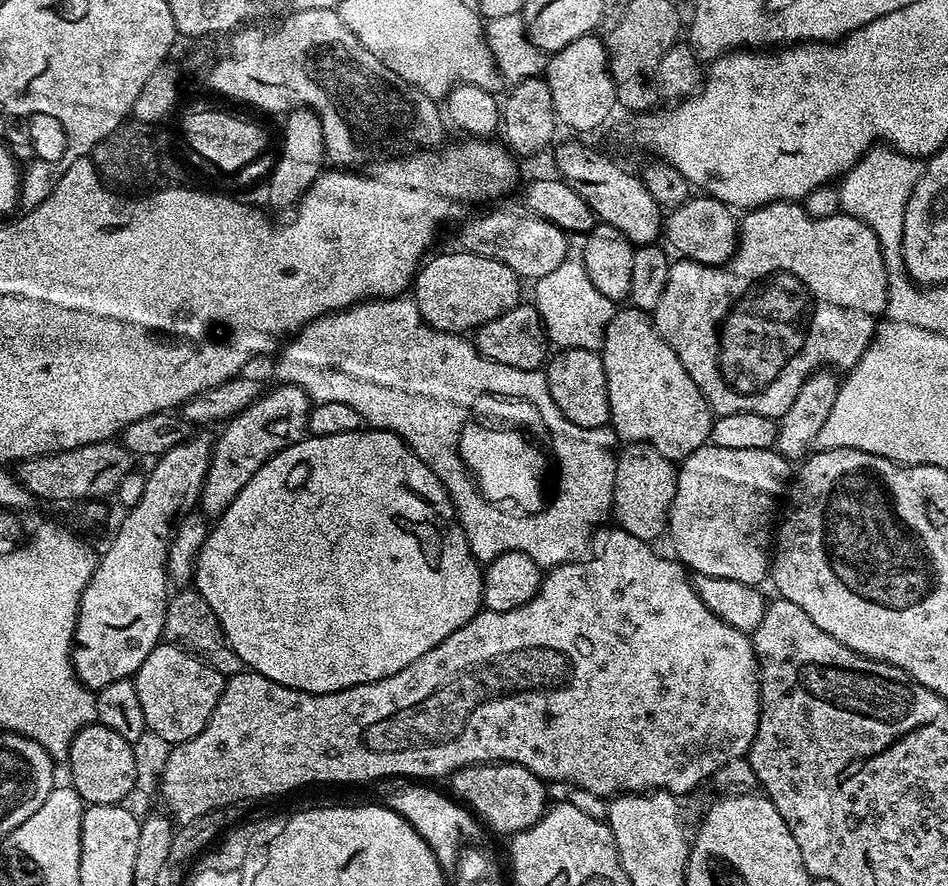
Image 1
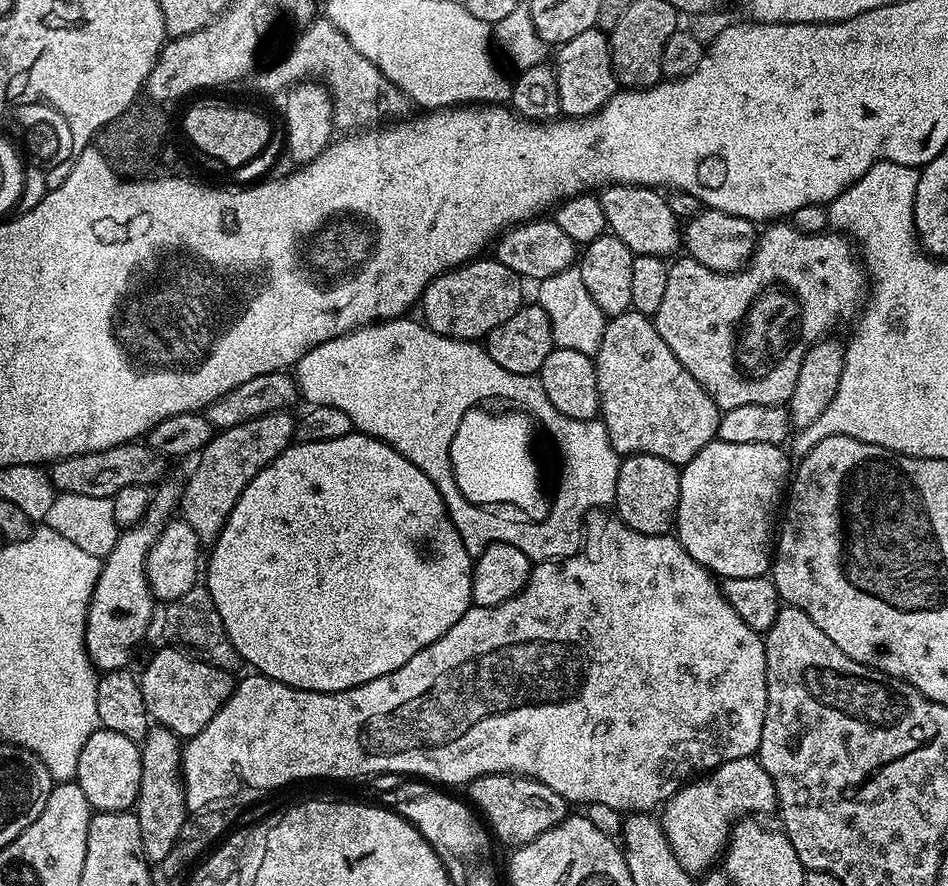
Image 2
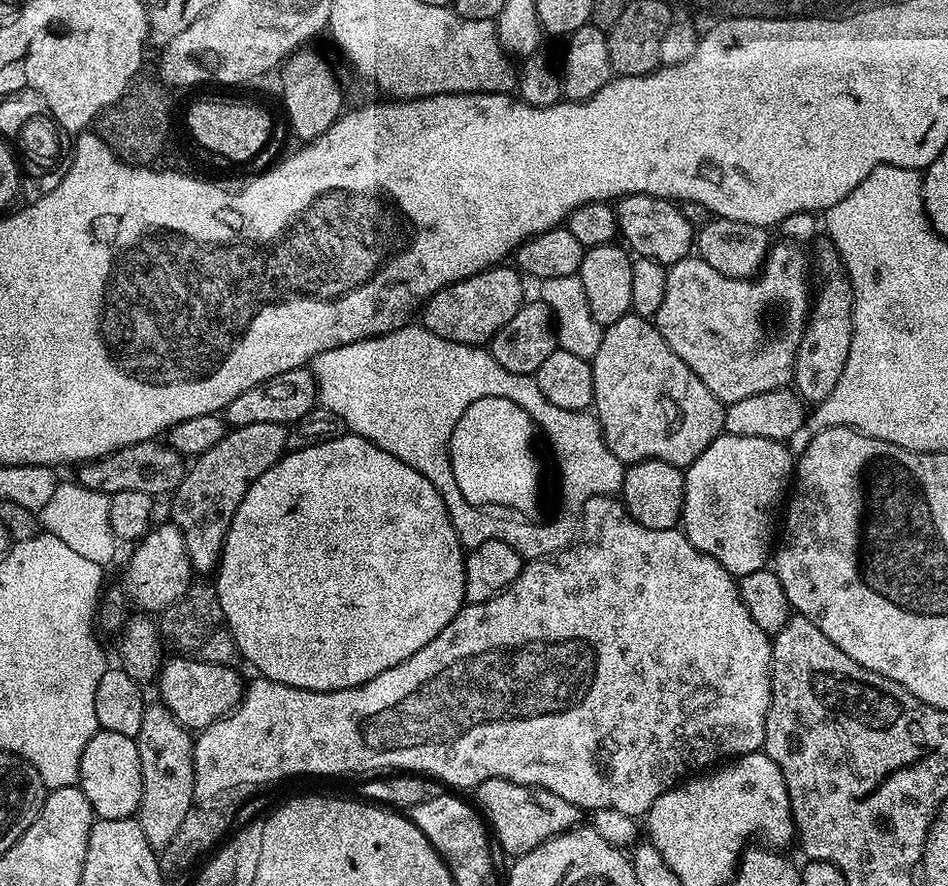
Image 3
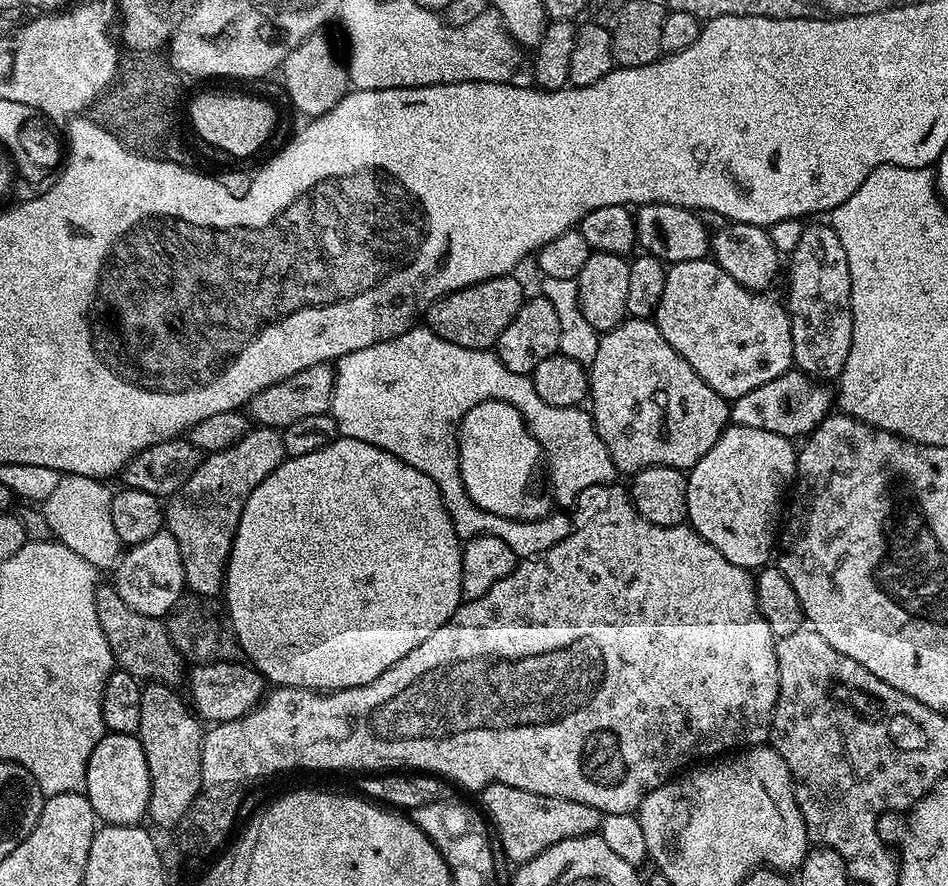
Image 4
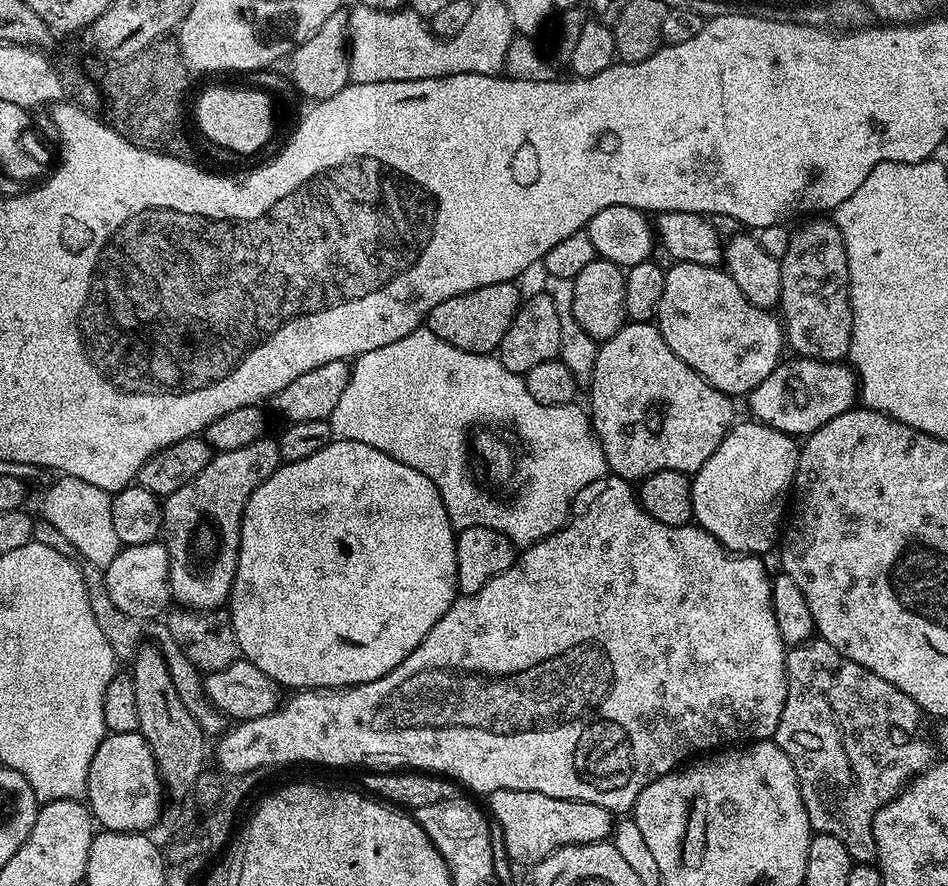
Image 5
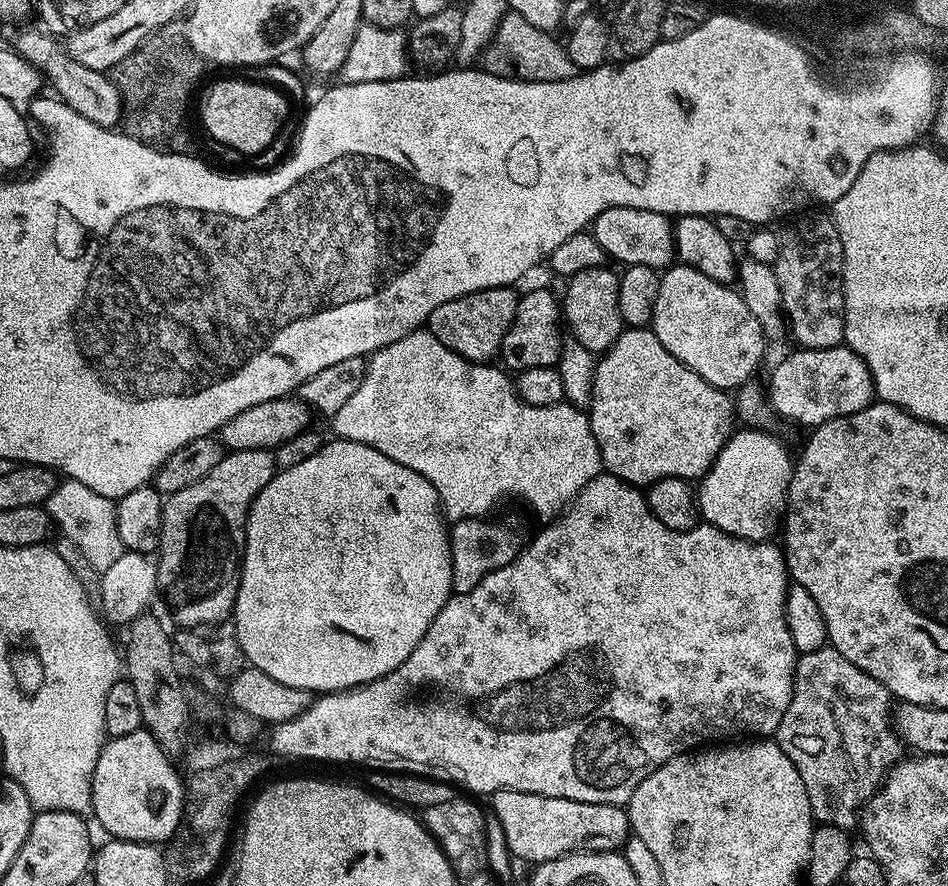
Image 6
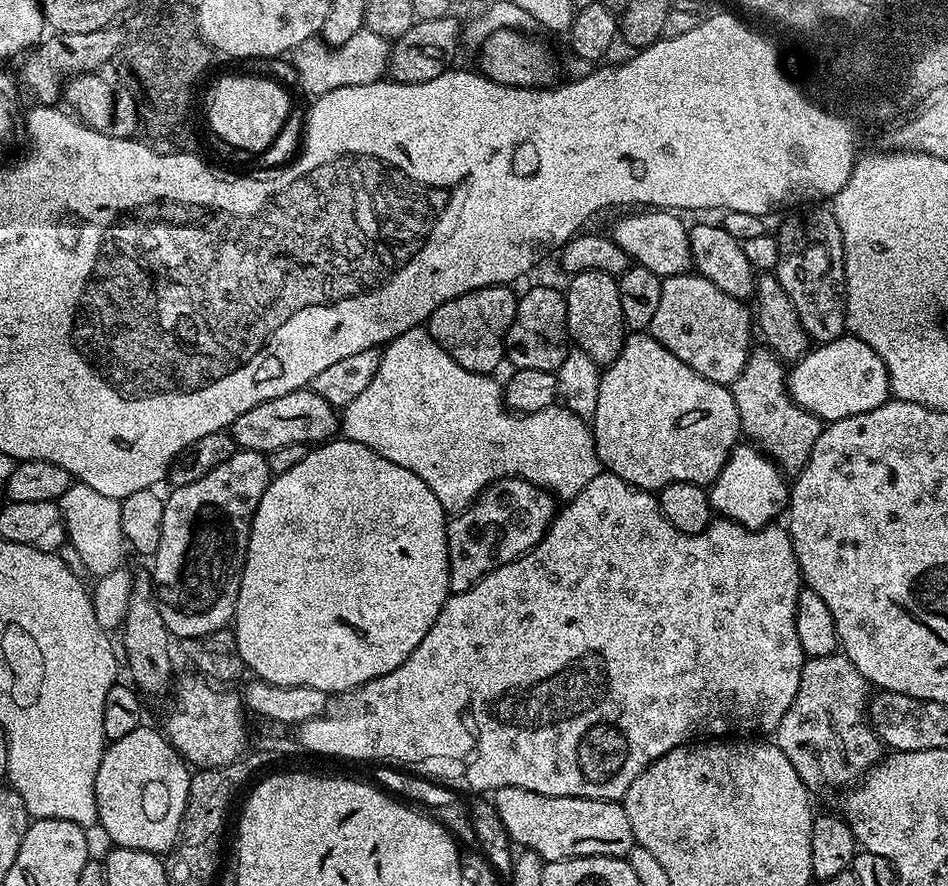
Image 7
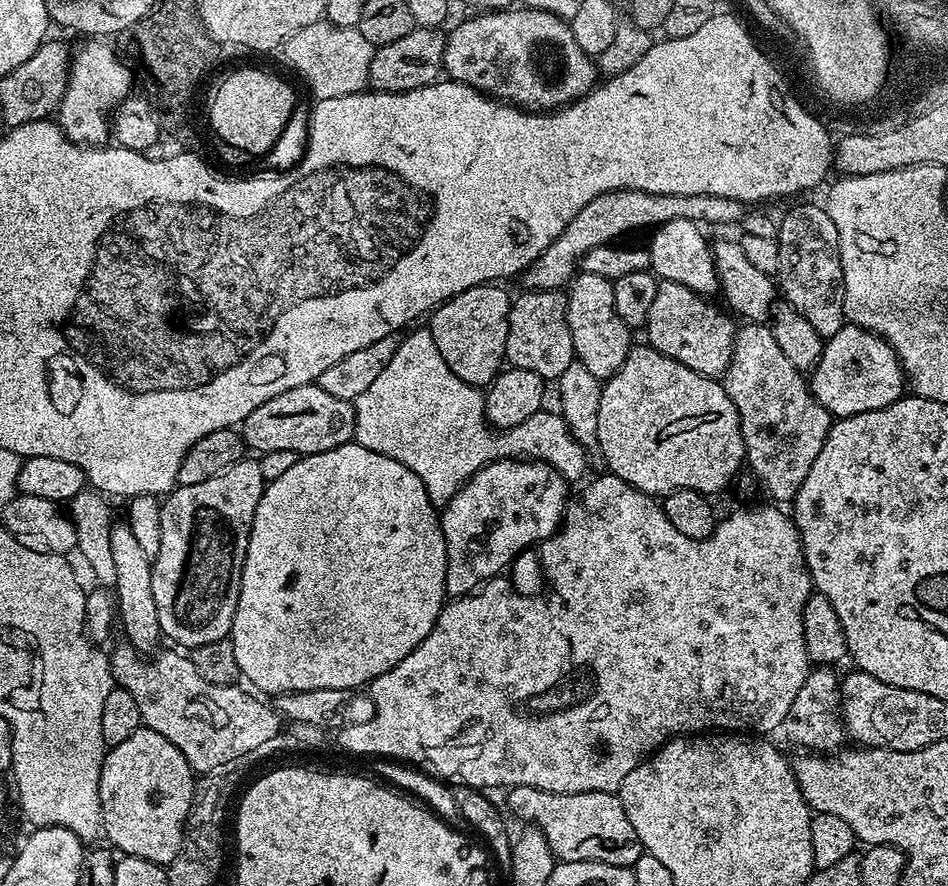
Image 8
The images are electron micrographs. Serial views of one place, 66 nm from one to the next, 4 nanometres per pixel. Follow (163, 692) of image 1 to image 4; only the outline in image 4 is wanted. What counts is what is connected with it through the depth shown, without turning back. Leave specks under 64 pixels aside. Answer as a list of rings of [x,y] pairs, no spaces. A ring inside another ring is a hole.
[[[223,660],[213,664],[197,664],[187,673],[186,696],[193,713],[201,721],[209,725],[234,722],[234,718],[243,718],[261,704],[266,695],[264,675],[256,671],[251,663],[240,663],[236,660]]]

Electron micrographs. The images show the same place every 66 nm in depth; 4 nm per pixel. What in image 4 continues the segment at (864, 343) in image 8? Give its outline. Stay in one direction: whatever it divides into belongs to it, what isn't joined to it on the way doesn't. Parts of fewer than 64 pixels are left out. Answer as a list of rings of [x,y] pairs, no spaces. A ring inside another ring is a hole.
[[[799,370],[783,372],[774,382],[742,394],[742,398],[731,401],[730,420],[738,426],[754,426],[754,430],[770,430],[789,438],[807,437],[834,408],[834,392],[827,383],[814,382],[811,376]]]

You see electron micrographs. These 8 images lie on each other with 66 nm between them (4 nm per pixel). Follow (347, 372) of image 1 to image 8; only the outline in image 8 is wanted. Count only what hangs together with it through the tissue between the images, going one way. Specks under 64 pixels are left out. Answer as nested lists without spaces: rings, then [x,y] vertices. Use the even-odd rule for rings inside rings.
[[[413,327],[401,339],[398,350],[394,350],[394,358],[390,358],[386,370],[378,374],[378,379],[364,393],[358,394],[354,402],[355,443],[366,446],[366,450],[374,450],[374,454],[386,454],[386,458],[394,458],[394,462],[402,462],[402,466],[414,470],[414,474],[422,478],[426,494],[436,506],[447,504],[475,472],[496,460],[540,460],[543,464],[549,464],[565,481],[585,479],[584,471],[588,468],[589,453],[576,441],[574,434],[570,434],[559,411],[541,410],[518,426],[497,430],[484,419],[484,397],[485,393],[477,385],[462,382],[462,378],[458,378],[458,374],[454,374],[454,370],[446,366],[446,361],[442,354],[438,354],[438,346],[434,346],[434,338],[427,327]]]

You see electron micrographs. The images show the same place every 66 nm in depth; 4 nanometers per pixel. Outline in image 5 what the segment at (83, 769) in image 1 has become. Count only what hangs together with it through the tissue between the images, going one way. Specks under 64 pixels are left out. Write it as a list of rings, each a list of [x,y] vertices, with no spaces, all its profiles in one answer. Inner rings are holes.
[[[139,730],[118,734],[105,735],[104,741],[94,754],[94,762],[90,762],[88,775],[88,795],[86,803],[94,817],[95,823],[101,829],[110,832],[142,832],[147,833],[148,827],[160,816],[160,807],[166,801],[164,785],[160,783],[158,766],[154,762],[154,754]]]

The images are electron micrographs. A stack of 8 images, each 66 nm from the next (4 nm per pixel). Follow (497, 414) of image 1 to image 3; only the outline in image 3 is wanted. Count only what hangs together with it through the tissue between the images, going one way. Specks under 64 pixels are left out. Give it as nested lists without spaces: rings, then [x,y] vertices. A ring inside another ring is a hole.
[[[488,392],[488,396],[476,396],[475,402],[484,402],[484,400],[502,400],[508,402],[512,406],[516,406],[518,410],[522,410],[530,422],[530,450],[536,462],[536,478],[534,478],[534,508],[528,510],[520,510],[516,506],[510,504],[502,504],[502,502],[474,502],[470,500],[458,478],[454,472],[454,452],[452,452],[452,442],[454,442],[454,434],[458,424],[462,422],[462,418],[468,414],[468,410],[474,406],[474,402],[469,402],[465,408],[460,412],[460,416],[456,417],[456,422],[452,426],[452,432],[448,434],[448,440],[445,440],[444,454],[448,456],[448,472],[452,472],[452,484],[456,484],[456,492],[460,492],[460,496],[464,496],[464,504],[468,508],[476,508],[476,512],[480,512],[480,516],[488,516],[488,520],[496,520],[496,524],[520,524],[520,528],[548,528],[553,524],[557,524],[559,519],[562,518],[562,513],[565,509],[565,499],[563,497],[563,483],[564,469],[561,467],[560,456],[556,456],[556,444],[552,444],[552,436],[548,436],[548,428],[544,428],[544,424],[540,424],[540,420],[536,420],[536,413],[532,413],[531,409],[523,405],[519,400],[512,400],[512,396],[500,396],[500,392]]]

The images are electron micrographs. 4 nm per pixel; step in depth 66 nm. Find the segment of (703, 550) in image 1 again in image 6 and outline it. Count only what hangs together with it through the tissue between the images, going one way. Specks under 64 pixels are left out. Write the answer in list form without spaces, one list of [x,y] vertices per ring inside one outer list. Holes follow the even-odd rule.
[[[744,426],[733,431],[727,442],[722,446],[718,458],[710,466],[710,470],[699,481],[698,503],[701,517],[707,523],[713,524],[731,536],[740,540],[755,540],[764,542],[769,539],[772,531],[779,529],[782,517],[788,503],[788,487],[794,467],[793,453],[788,453],[788,448],[776,436],[771,436],[764,428]]]

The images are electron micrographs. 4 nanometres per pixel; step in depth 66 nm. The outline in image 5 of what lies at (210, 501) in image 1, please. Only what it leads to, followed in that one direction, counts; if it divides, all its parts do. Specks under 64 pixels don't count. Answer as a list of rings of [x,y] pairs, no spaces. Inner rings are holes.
[[[268,439],[250,442],[242,450],[215,453],[198,478],[190,478],[182,490],[174,490],[163,501],[162,542],[168,551],[170,596],[177,605],[189,610],[216,610],[231,597],[244,507],[250,494],[282,463],[276,440]]]

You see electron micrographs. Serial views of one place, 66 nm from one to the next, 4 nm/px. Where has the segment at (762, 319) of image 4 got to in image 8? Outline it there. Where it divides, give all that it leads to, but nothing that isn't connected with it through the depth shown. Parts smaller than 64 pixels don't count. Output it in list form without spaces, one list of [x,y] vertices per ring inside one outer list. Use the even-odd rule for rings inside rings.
[[[660,280],[650,306],[646,340],[654,350],[674,358],[674,362],[682,362],[682,366],[690,366],[690,370],[703,376],[720,378],[728,369],[737,325],[732,324],[733,317],[727,311],[719,312],[708,303],[712,302],[678,282]]]

